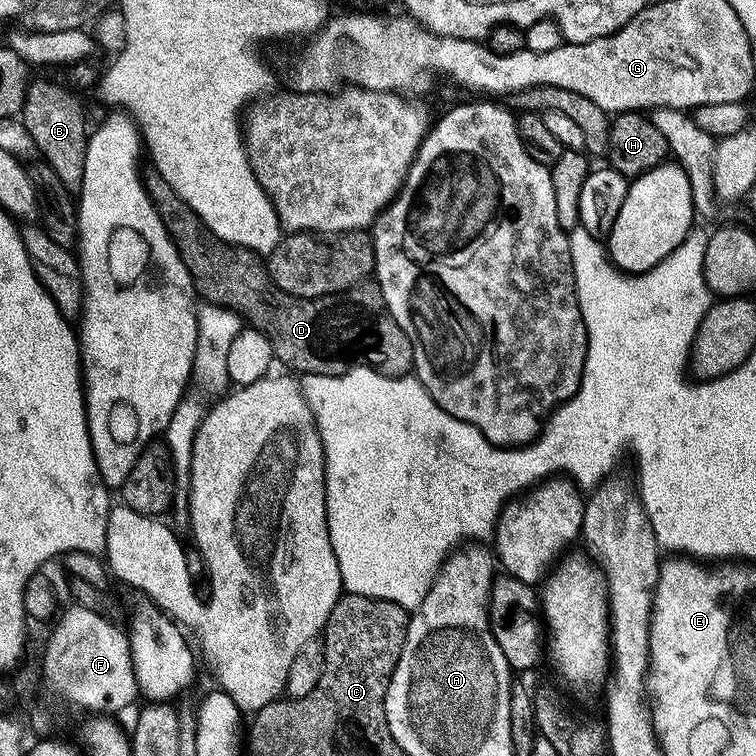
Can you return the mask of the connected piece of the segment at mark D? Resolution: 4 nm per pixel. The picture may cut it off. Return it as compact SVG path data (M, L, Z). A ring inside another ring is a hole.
M145 167L142 179L152 205L158 210L158 218L162 218L162 226L166 226L166 234L170 234L190 274L195 291L199 295L201 292L205 301L235 310L251 327L267 333L277 361L280 359L297 368L292 369L297 373L309 376L333 375L332 356L336 360L345 356L352 360L348 362L359 362L384 376L407 376L413 371L410 338L402 326L394 322L375 283L365 282L345 292L316 296L313 300L282 292L268 279L265 261L257 253L223 244L215 238L204 240L206 229L198 214L194 214L192 207L172 189L170 182L160 177L157 168ZM332 316L340 320L333 328Z

